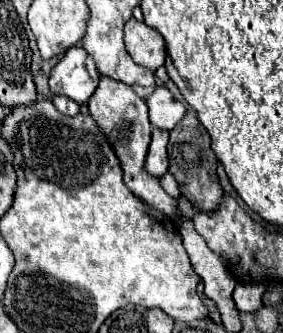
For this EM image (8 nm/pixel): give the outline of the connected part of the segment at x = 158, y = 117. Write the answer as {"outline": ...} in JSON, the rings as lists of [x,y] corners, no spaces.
{"outline":[[[157,86],[147,98],[151,124],[163,130],[173,130],[185,116],[185,106],[169,92],[167,86]]]}

